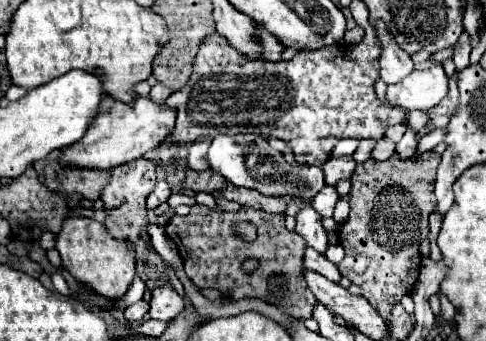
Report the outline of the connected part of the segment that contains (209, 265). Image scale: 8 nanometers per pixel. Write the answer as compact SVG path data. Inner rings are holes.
M197 205L197 207L191 207L191 213L187 217L179 217L175 215L169 223L167 223L167 237L171 241L175 241L177 245L177 251L183 259L183 265L185 265L185 273L187 277L199 287L213 287L213 289L219 289L225 297L229 299L245 299L245 297L259 297L267 303L273 303L277 305L281 311L285 311L287 315L295 317L295 319L301 319L301 317L311 317L311 311L313 311L313 305L315 305L315 297L313 293L307 289L307 283L303 279L303 253L305 253L305 239L295 233L295 231L287 231L287 227L283 225L285 223L285 215L277 217L277 215L271 215L271 213L265 213L265 211L259 211L259 209L253 209L253 207L241 207L241 211L237 213L221 213L221 211L211 211L203 205ZM239 223L253 223L257 227L257 237L255 241L243 241L237 233L235 233L235 227ZM247 259L257 259L259 261L259 267L251 273L245 273L243 271L243 263Z

